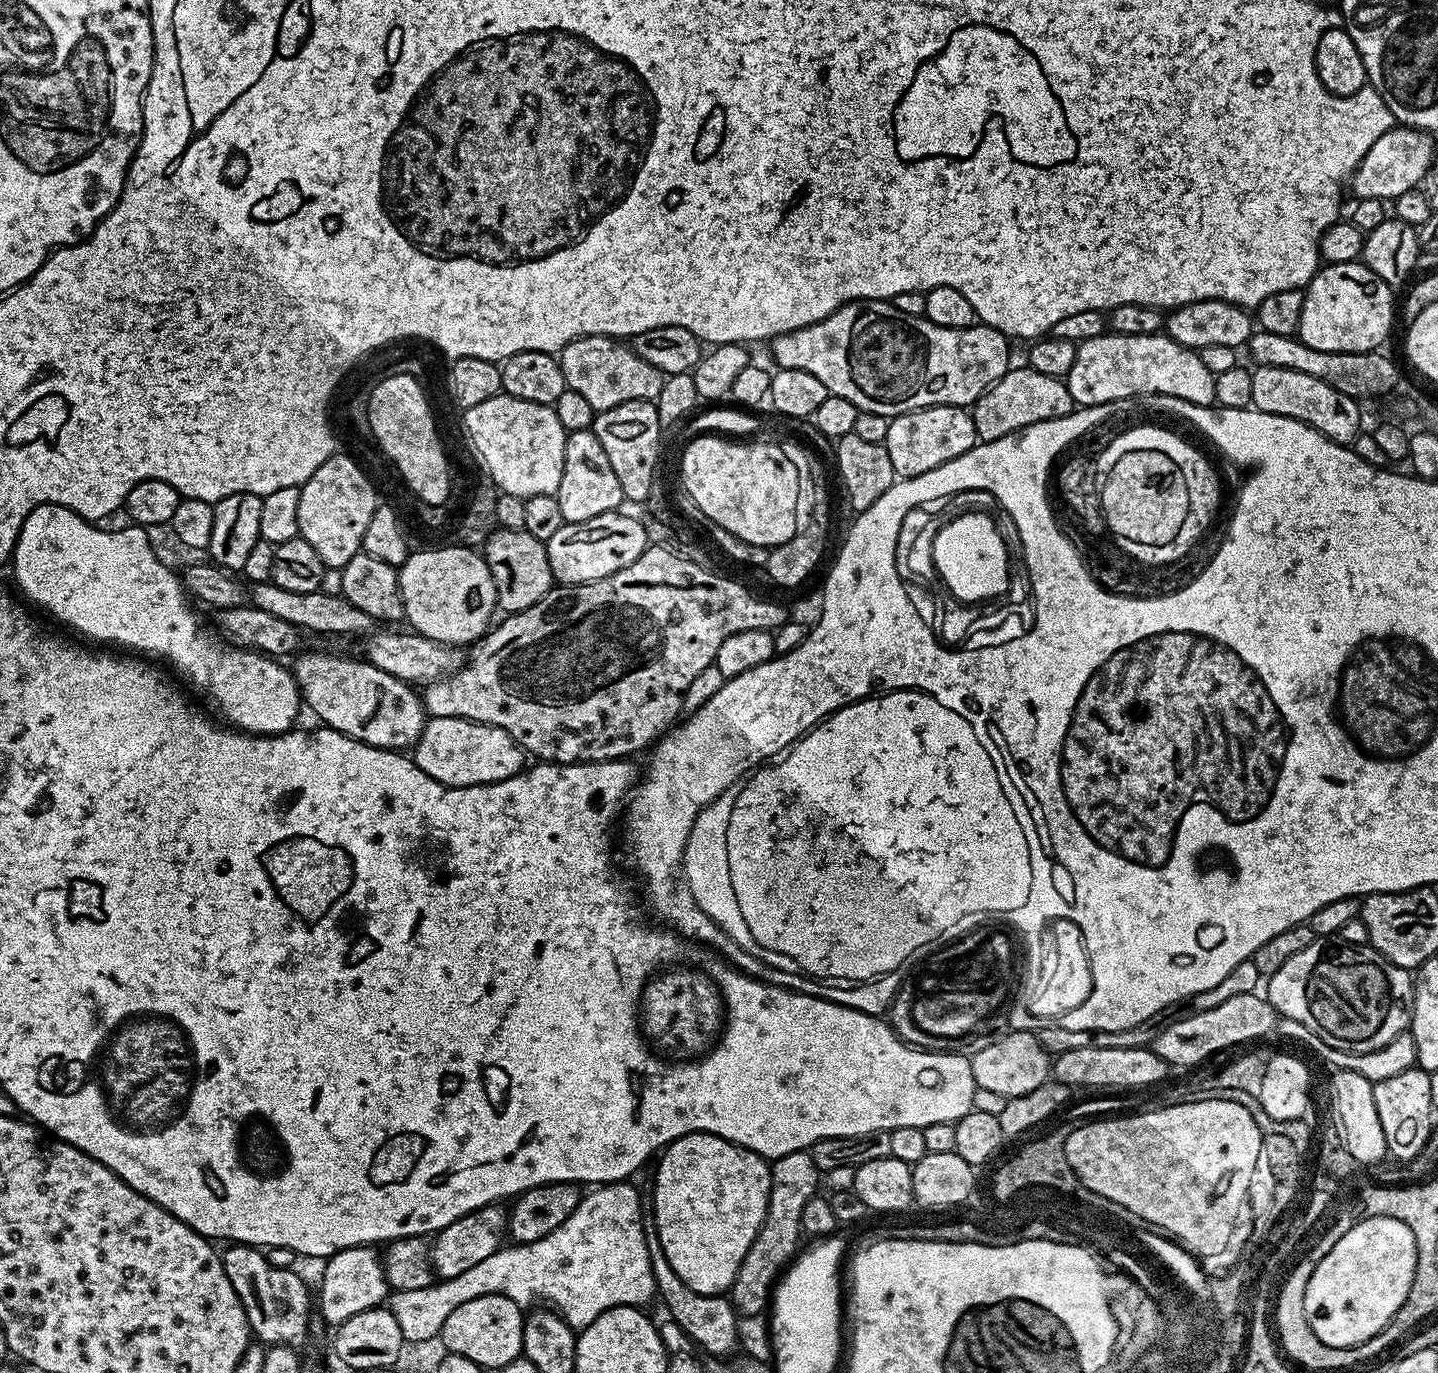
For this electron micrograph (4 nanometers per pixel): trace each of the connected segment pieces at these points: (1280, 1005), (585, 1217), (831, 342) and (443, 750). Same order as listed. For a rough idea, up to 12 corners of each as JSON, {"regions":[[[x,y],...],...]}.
{"regions":[[[1313,939],[1273,976],[1284,1020],[1343,1052],[1410,1024],[1414,980],[1371,946]],[[601,1184],[546,1238],[392,1292],[405,1341],[508,1296],[582,1330],[657,1299],[642,1195]],[[852,300],[770,342],[777,369],[891,418],[975,404],[1010,370],[989,324]],[[433,716],[414,759],[446,788],[518,775],[506,730]]]}

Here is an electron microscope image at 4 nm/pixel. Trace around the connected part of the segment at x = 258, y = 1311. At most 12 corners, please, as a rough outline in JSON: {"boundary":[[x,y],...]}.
{"boundary":[[257,1247],[222,1259],[249,1331],[267,1345],[299,1347],[310,1294],[297,1271]]}

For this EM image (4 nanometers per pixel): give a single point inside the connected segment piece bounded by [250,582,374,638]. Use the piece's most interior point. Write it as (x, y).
(329, 615)

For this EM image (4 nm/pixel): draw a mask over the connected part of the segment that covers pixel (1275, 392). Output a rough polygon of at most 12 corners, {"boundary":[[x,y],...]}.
{"boundary":[[1253,367],[1252,408],[1351,445],[1361,405],[1326,382]]}

